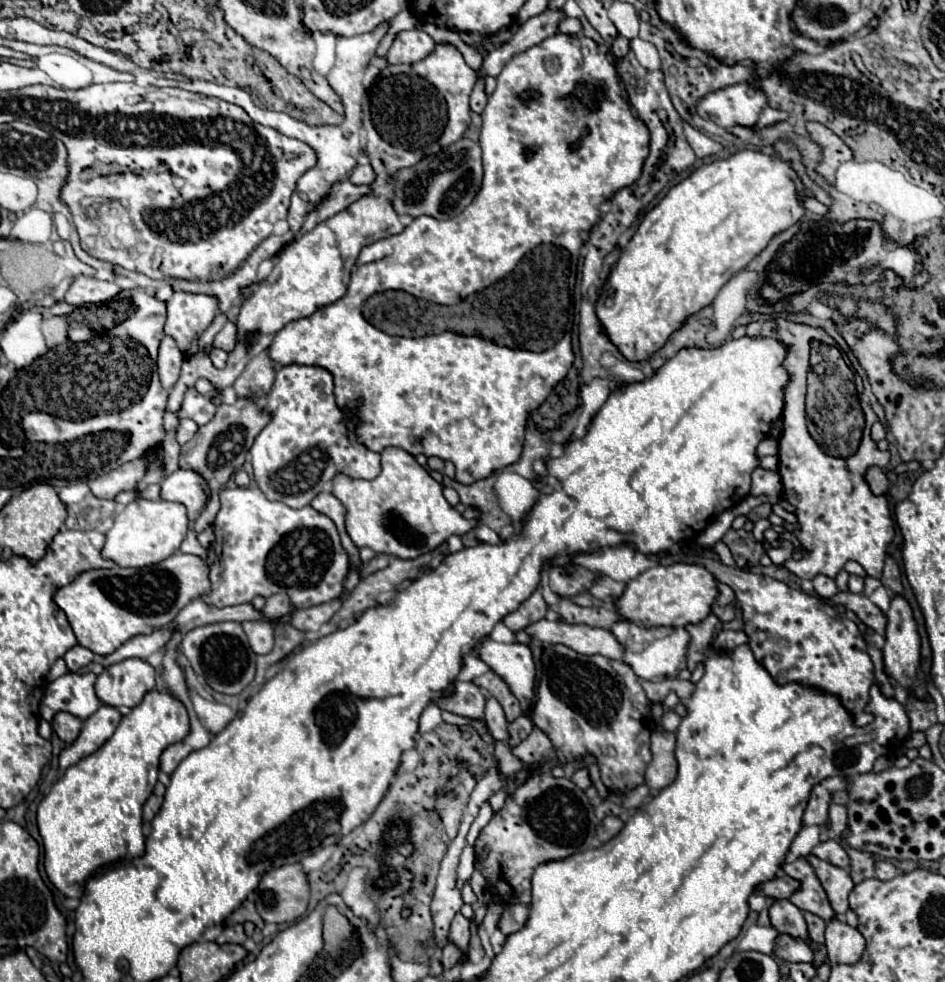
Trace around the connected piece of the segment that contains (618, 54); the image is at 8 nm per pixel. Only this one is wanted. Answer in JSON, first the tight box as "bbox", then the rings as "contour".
{"bbox":[611,37,629,61],"contour":[[[617,37],[615,43],[613,43],[613,47],[611,47],[611,53],[613,53],[613,57],[615,57],[617,61],[623,59],[623,57],[629,53],[629,39]]]}

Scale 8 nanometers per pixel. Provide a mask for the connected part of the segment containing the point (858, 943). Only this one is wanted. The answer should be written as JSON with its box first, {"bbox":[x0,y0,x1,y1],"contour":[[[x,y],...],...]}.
{"bbox":[825,917,865,965],"contour":[[[833,917],[831,921],[827,921],[825,927],[825,947],[831,965],[835,963],[853,965],[863,955],[865,939],[855,927]]]}

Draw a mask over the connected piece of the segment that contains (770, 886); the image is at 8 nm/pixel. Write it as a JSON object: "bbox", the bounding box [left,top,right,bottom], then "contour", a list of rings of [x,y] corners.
{"bbox":[753,875,799,899],"contour":[[[781,875],[781,877],[775,877],[771,881],[757,885],[757,889],[753,893],[759,893],[759,895],[771,897],[771,899],[787,899],[787,897],[791,897],[791,893],[795,889],[799,889],[799,881],[795,881],[789,875]]]}

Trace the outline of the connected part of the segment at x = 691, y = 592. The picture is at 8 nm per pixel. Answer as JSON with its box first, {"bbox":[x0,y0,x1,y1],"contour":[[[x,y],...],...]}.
{"bbox":[615,563,717,627],"contour":[[[675,563],[675,565],[657,565],[647,571],[643,571],[637,579],[629,581],[623,595],[615,601],[617,613],[633,623],[641,623],[643,627],[685,627],[689,623],[699,623],[711,613],[711,605],[717,597],[717,581],[711,577],[711,573],[701,565],[689,565],[689,563]]]}

